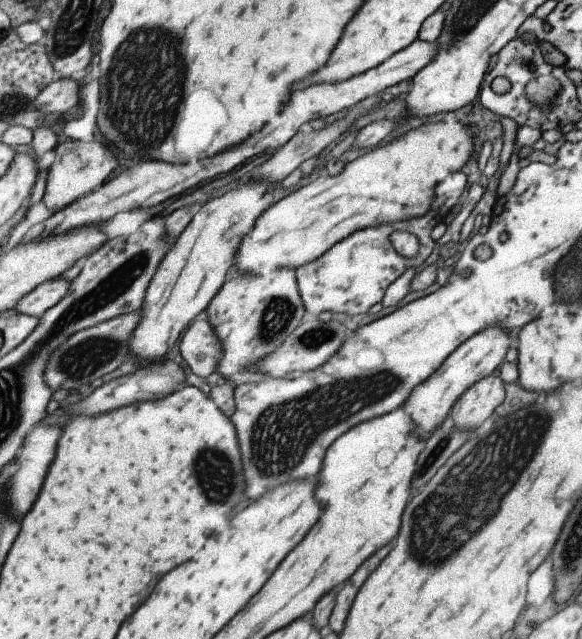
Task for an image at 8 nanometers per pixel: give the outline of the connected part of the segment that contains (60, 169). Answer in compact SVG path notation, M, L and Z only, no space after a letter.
M68 139L55 147L53 153L53 162L47 169L41 201L54 212L98 188L105 181L105 177L111 175L111 171L117 167L117 159L113 153L96 140L84 142Z

